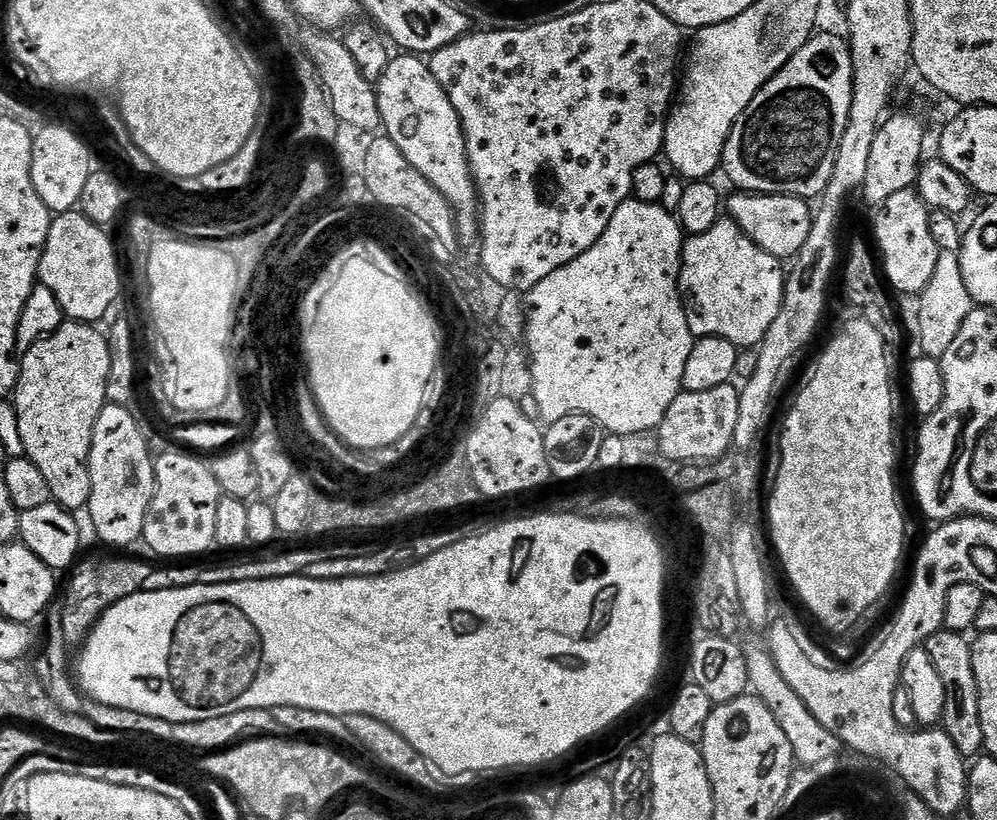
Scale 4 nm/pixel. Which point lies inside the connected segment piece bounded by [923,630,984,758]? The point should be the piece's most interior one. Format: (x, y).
(951, 652)

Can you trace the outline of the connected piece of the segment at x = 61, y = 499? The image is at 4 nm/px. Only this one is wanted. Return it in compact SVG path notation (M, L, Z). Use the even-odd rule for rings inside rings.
M66 322L58 331L23 349L19 357L20 377L14 393L24 455L38 466L38 470L42 470L46 486L50 486L52 491L52 500L73 514L79 513L79 508L80 511L87 509L90 502L90 446L94 422L98 422L98 414L106 403L106 382L110 378L108 338L98 329L90 324Z

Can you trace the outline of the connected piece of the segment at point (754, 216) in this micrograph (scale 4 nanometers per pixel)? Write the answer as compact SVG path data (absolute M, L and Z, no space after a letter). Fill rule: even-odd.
M739 190L731 194L733 196L726 200L727 215L746 234L746 238L754 242L754 246L766 250L766 254L781 262L791 261L802 250L802 246L806 246L814 208L808 205L811 203L805 197Z

